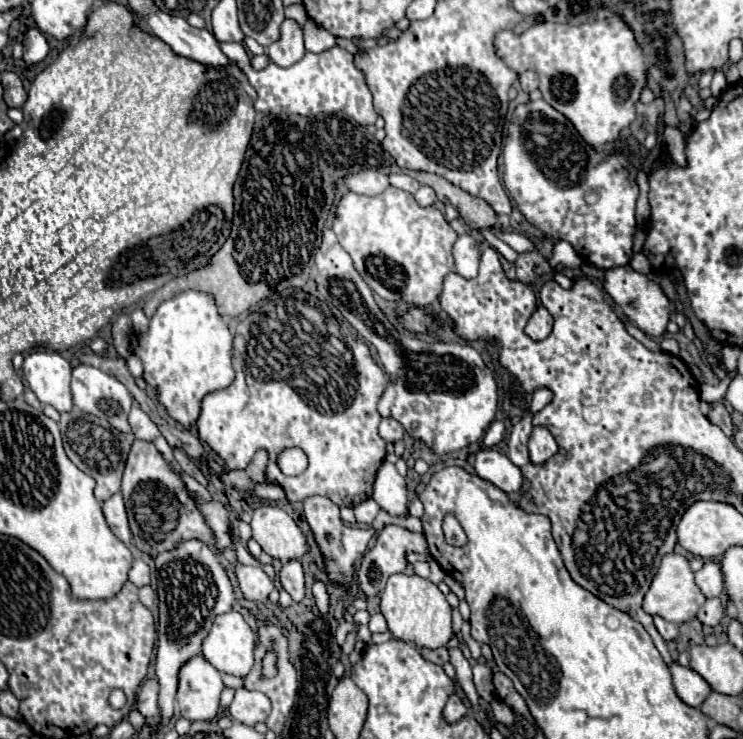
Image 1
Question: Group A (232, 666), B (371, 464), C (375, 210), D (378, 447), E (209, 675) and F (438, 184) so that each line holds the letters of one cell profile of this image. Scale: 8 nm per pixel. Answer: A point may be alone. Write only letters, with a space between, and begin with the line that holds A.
A
B D
C
E
F

